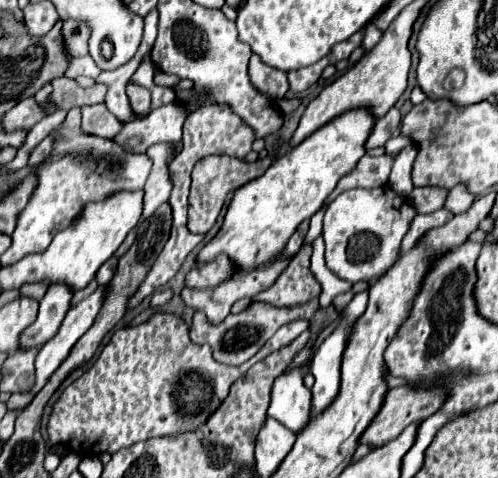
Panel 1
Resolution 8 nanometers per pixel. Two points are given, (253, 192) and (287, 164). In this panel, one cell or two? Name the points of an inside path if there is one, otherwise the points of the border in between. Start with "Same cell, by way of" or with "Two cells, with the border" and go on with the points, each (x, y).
Same cell, by way of (283, 187)

